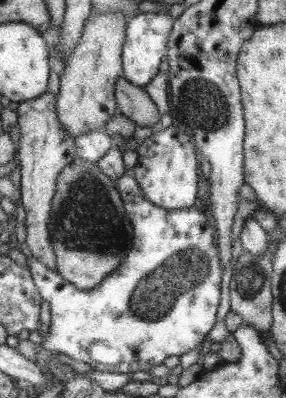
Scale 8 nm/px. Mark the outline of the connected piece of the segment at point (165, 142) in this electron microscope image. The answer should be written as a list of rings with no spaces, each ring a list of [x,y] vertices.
[[[175,126],[153,133],[139,143],[138,164],[133,171],[146,199],[166,209],[194,207],[198,191],[198,159],[194,144],[184,130]]]

